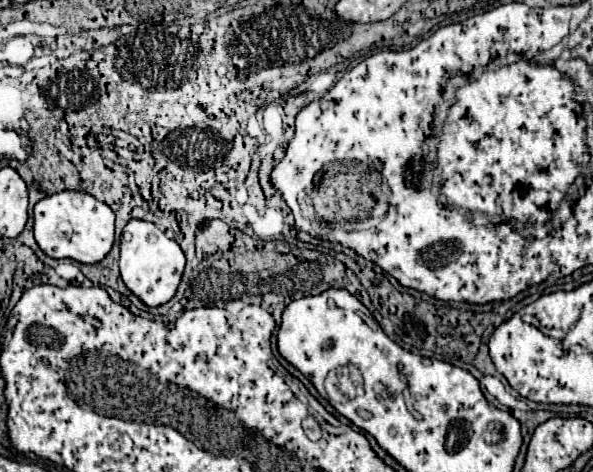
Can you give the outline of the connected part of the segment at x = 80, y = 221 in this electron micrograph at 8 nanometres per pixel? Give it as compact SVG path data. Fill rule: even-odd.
M65 190L47 196L35 204L35 240L39 248L51 258L71 258L79 264L101 262L113 246L113 210L85 192Z

